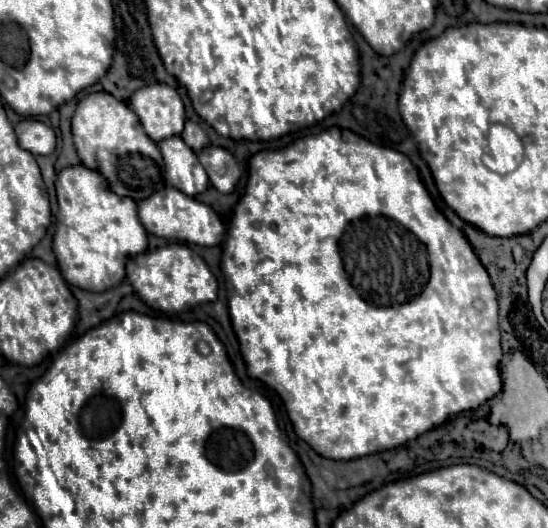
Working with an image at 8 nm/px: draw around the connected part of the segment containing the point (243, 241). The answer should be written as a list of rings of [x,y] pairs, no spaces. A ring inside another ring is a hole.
[[[331,127],[319,134],[297,139],[281,149],[255,153],[249,159],[249,181],[245,195],[235,205],[227,231],[221,269],[225,275],[229,315],[241,343],[247,375],[263,381],[279,393],[295,433],[307,441],[315,453],[327,459],[347,461],[399,447],[443,425],[457,413],[479,407],[483,401],[501,391],[499,359],[503,357],[503,349],[499,339],[497,293],[465,235],[435,207],[433,199],[421,185],[417,169],[409,157],[399,151],[379,147],[353,131]],[[429,283],[441,283],[441,291],[437,291],[437,295],[429,295]],[[301,291],[313,291],[313,323],[305,319],[305,295],[301,295]]]

